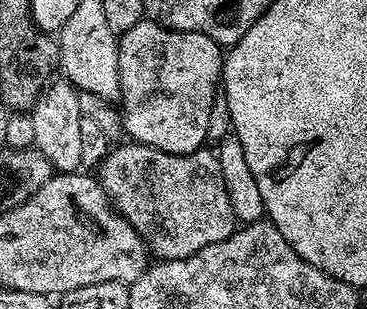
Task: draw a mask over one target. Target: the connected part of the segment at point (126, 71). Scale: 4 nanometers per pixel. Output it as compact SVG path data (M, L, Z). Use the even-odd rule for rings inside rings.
M143 20L127 33L120 35L119 84L121 96L119 113L126 135L135 142L151 148L159 148L168 154L190 154L202 149L207 142L207 120L211 120L211 104L219 93L223 50L215 40L199 32L171 30L160 21Z

